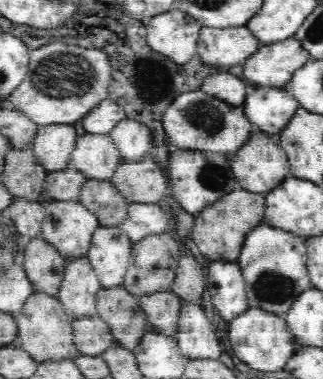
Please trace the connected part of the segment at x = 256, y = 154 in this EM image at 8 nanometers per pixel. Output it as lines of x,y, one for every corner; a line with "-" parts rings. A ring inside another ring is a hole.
253,127
245,143
230,156
234,178
241,188
253,193
266,193
277,187
290,175
290,165
285,151
278,144
279,135

